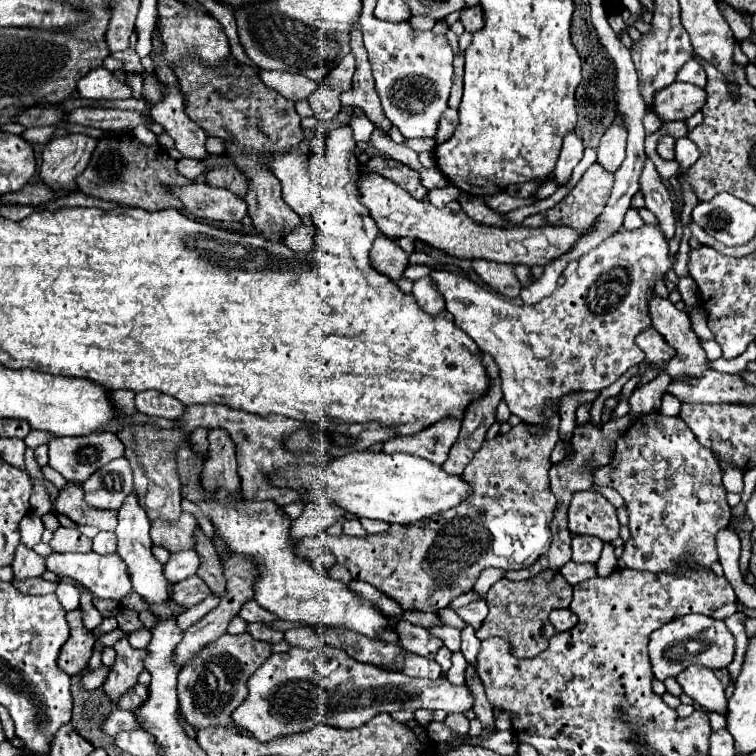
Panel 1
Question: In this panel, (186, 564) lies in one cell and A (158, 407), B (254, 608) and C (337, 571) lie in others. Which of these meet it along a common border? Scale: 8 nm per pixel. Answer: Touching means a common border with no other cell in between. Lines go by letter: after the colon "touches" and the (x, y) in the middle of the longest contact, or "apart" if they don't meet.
A: apart
B: apart
C: apart

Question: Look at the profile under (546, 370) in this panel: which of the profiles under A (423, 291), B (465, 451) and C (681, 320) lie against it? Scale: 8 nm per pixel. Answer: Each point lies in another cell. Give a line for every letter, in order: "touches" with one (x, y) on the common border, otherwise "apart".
A: touches (439, 291)
B: touches (499, 372)
C: touches (648, 310)

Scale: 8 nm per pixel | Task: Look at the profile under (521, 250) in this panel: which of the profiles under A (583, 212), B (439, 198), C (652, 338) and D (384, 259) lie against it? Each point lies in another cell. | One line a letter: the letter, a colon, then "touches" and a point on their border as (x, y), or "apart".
A: touches (560, 224)
B: touches (434, 205)
C: apart
D: touches (389, 237)

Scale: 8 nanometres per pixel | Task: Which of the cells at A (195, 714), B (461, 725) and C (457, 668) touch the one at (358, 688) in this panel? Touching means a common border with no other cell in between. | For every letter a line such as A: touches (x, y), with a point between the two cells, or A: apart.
A: touches (248, 692)
B: touches (455, 712)
C: touches (453, 683)

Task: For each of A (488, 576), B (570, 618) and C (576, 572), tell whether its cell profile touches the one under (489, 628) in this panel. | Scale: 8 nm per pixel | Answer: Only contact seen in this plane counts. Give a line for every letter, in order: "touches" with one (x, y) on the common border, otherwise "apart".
A: touches (491, 586)
B: touches (549, 618)
C: touches (564, 579)

